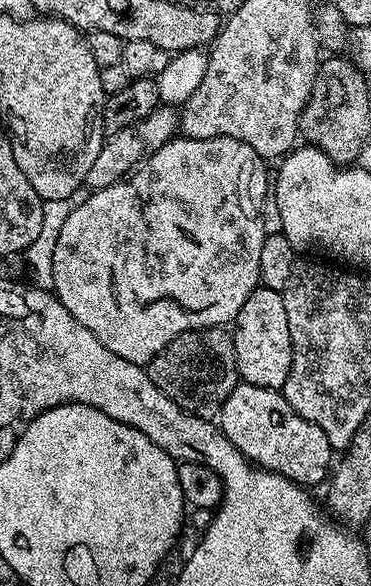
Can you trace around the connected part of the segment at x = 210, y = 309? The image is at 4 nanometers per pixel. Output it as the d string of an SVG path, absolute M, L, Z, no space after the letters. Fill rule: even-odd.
M179 135L165 143L157 152L150 154L122 181L113 183L104 189L96 189L88 192L87 198L80 205L76 204L71 214L65 220L65 225L57 238L56 247L53 250L52 283L54 296L59 298L60 303L69 311L81 327L89 327L113 355L121 355L129 363L137 363L146 366L149 361L157 356L161 350L181 332L191 329L213 328L215 326L230 326L235 316L245 307L245 299L260 288L261 282L258 276L259 260L261 259L261 243L265 243L267 233L262 229L260 209L264 197L269 193L269 173L267 177L268 162L253 151L245 143L228 137L214 137L213 139L189 139ZM239 273L251 273L251 277L239 277Z

